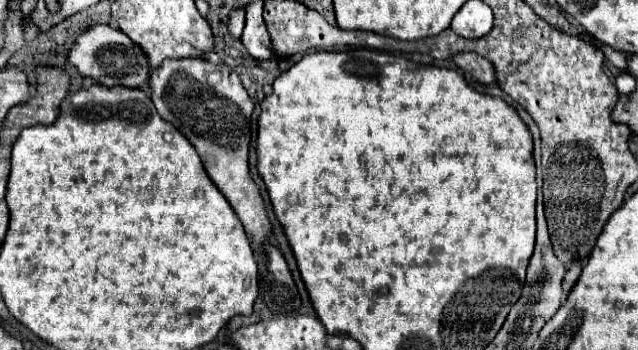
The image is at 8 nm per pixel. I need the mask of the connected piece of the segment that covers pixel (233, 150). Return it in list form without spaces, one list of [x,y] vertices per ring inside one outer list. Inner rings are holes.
[[[201,58],[163,60],[163,64],[151,72],[151,100],[159,116],[171,122],[197,150],[209,178],[221,190],[239,216],[249,242],[257,254],[257,262],[263,262],[263,240],[269,240],[271,222],[267,218],[265,202],[259,194],[257,184],[249,176],[249,140],[251,140],[251,112],[253,102],[247,96],[237,72],[227,64],[211,64]]]

